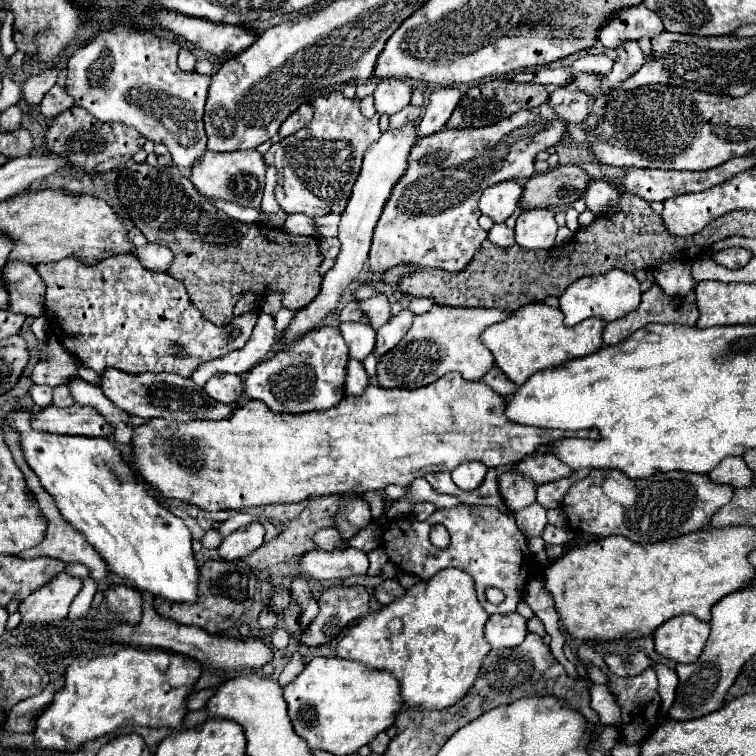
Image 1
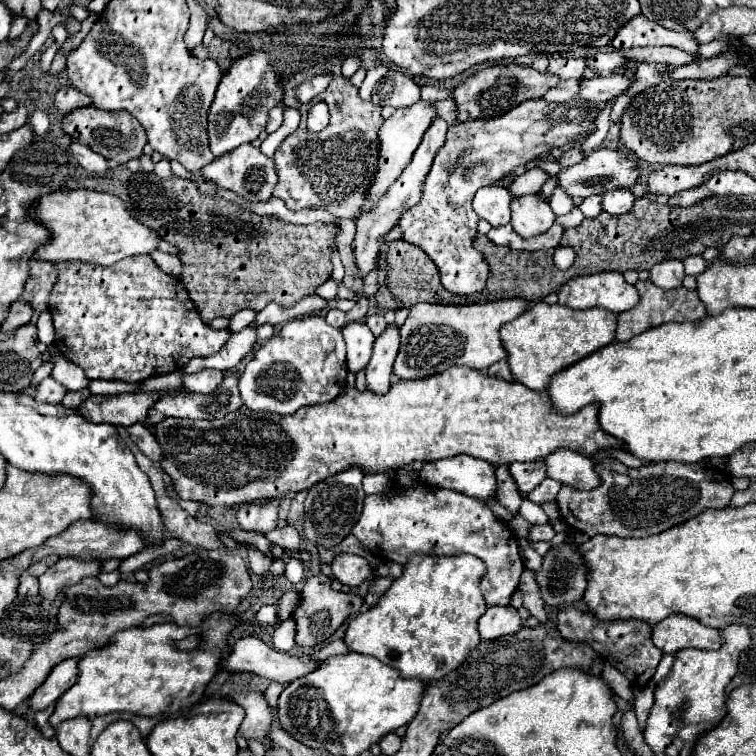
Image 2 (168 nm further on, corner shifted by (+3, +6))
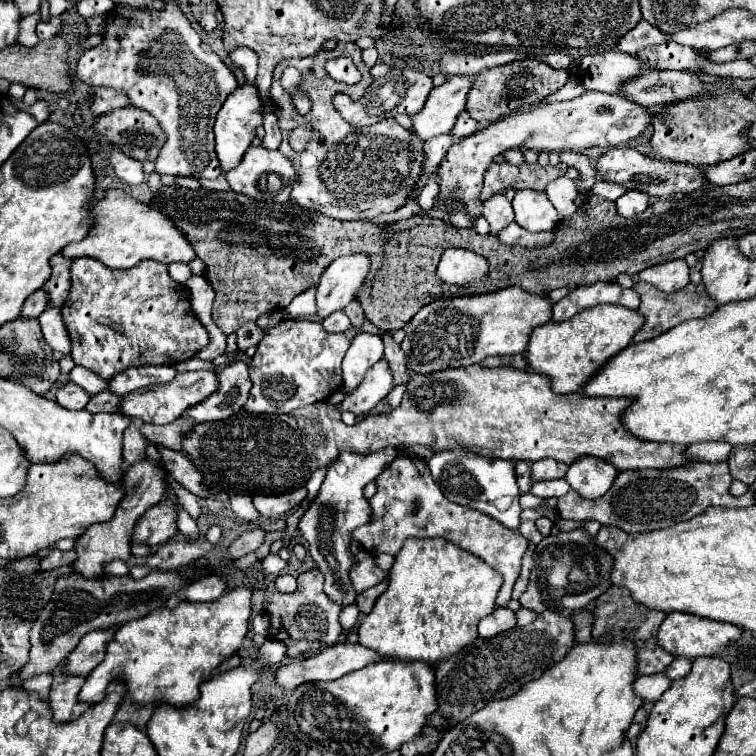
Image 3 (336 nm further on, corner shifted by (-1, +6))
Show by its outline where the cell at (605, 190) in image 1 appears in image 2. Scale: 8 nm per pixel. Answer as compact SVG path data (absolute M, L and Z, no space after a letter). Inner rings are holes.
M618 188L618 190L608 190L604 194L604 200L602 200L602 206L608 214L626 214L632 210L634 206L634 194L630 190L624 190L624 188Z

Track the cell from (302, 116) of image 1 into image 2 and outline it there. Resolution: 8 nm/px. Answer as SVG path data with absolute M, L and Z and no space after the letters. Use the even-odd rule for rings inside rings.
M276 106L276 108L270 110L270 114L268 114L268 126L266 126L266 132L268 134L272 134L272 132L276 132L280 128L282 114L284 114L284 108L282 106Z

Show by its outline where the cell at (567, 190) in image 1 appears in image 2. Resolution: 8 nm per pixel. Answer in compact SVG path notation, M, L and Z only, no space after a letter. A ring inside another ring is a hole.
M598 148L576 166L564 168L558 174L558 184L566 194L586 198L592 194L604 194L606 190L614 190L614 188L634 188L640 178L642 178L642 170L638 168L638 162L634 156L628 156L618 150L610 150L610 148Z

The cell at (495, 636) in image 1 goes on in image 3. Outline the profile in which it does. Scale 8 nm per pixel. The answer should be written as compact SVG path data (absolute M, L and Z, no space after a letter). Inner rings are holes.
M496 608L490 616L482 618L482 622L478 624L478 634L482 638L492 638L514 626L516 626L516 614L510 608Z

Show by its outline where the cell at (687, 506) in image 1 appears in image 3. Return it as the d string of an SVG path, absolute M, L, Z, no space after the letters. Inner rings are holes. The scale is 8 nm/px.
M692 462L688 466L668 468L668 470L628 470L620 472L608 490L608 494L586 500L578 492L570 490L566 496L558 498L558 514L564 520L596 520L602 526L616 526L628 534L652 532L670 528L676 522L690 520L702 514L708 506L712 507L748 507L754 503L754 493L749 490L745 495L734 497L730 494L732 476L728 464L706 464Z

